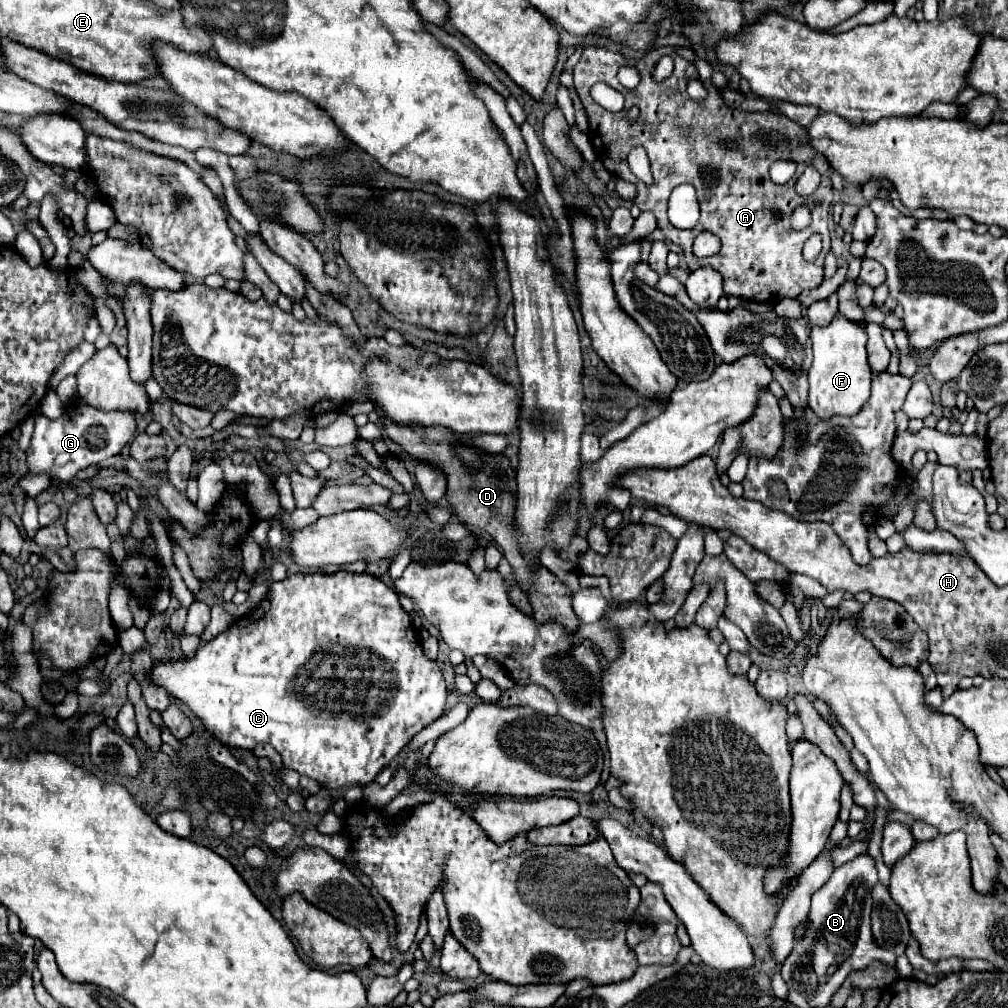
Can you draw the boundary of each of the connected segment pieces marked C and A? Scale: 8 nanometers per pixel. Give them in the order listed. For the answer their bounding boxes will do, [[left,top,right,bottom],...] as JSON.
[[148,571,446,789],[574,47,832,301]]

